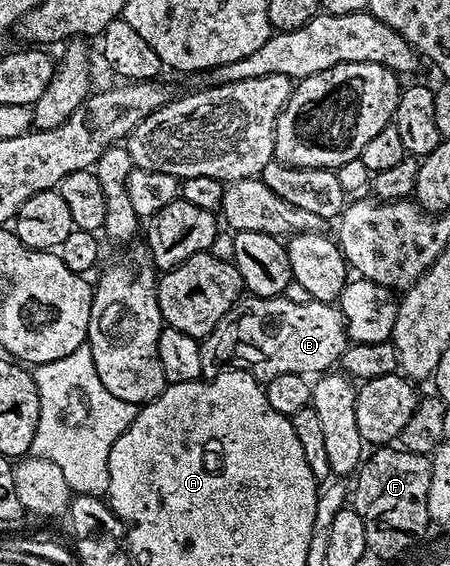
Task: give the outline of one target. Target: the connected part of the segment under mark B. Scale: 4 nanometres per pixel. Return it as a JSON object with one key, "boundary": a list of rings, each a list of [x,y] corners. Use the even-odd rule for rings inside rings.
{"boundary":[[[243,296],[235,303],[233,309],[225,312],[225,316],[221,316],[217,328],[213,328],[213,332],[209,332],[206,338],[202,339],[201,372],[204,379],[210,380],[222,374],[224,370],[247,370],[263,384],[273,380],[273,376],[286,374],[318,376],[330,371],[340,361],[348,345],[347,325],[338,305],[314,300],[295,304],[282,296],[278,298]]]}

